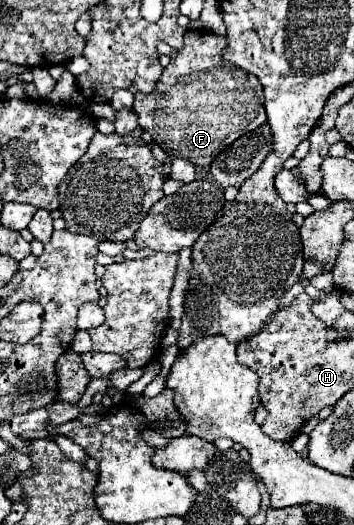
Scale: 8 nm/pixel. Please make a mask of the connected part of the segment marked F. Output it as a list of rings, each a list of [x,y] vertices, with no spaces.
[[[189,30],[185,32],[185,44],[163,70],[161,80],[157,82],[151,94],[135,94],[133,110],[139,116],[139,126],[151,134],[151,138],[171,156],[187,158],[197,166],[209,166],[215,156],[227,148],[237,138],[265,124],[265,108],[263,108],[263,86],[255,76],[231,66],[221,60],[221,50],[225,48],[223,36],[213,36],[205,30]]]

